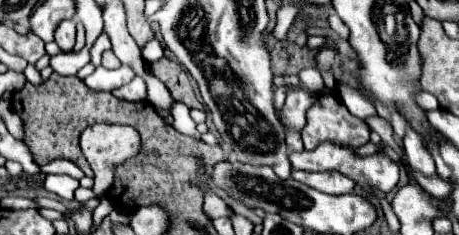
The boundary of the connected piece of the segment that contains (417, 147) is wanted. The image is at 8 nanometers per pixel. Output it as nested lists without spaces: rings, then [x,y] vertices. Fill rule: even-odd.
[[[408,129],[402,143],[404,143],[408,163],[414,169],[422,171],[424,175],[434,175],[436,173],[436,167],[432,163],[432,155],[428,155],[428,149],[424,147],[424,135],[416,135],[416,131]]]

